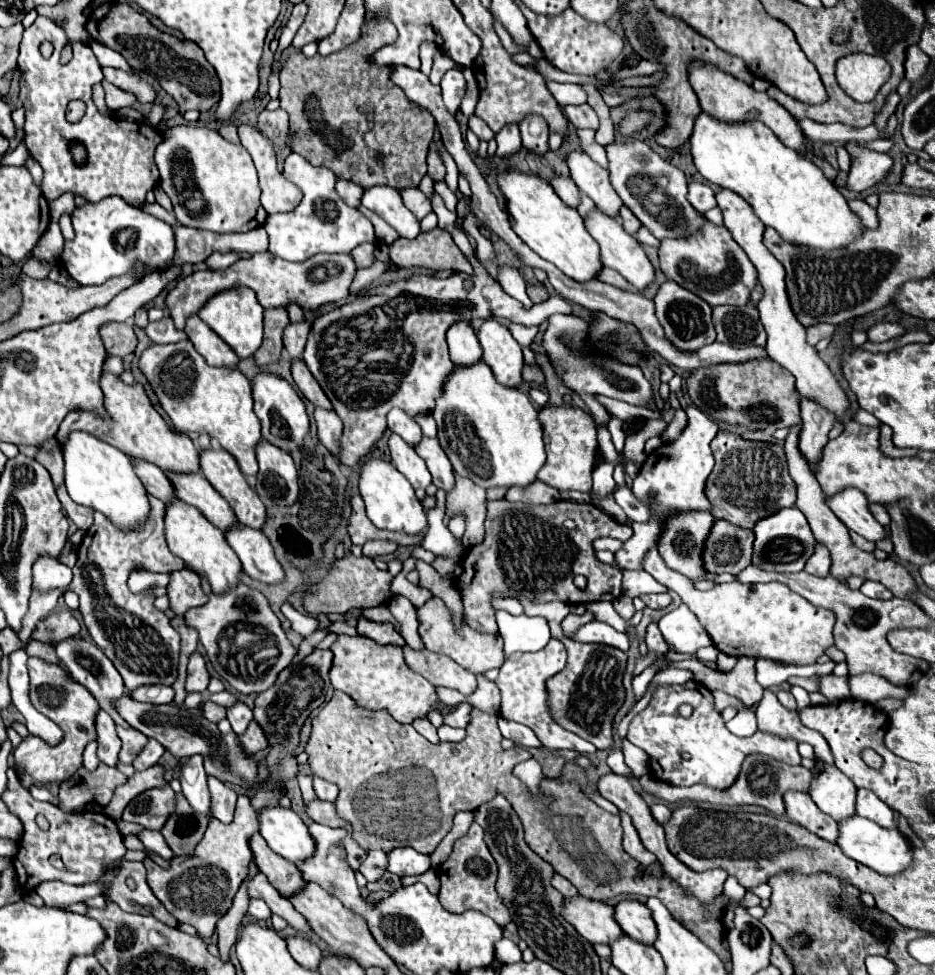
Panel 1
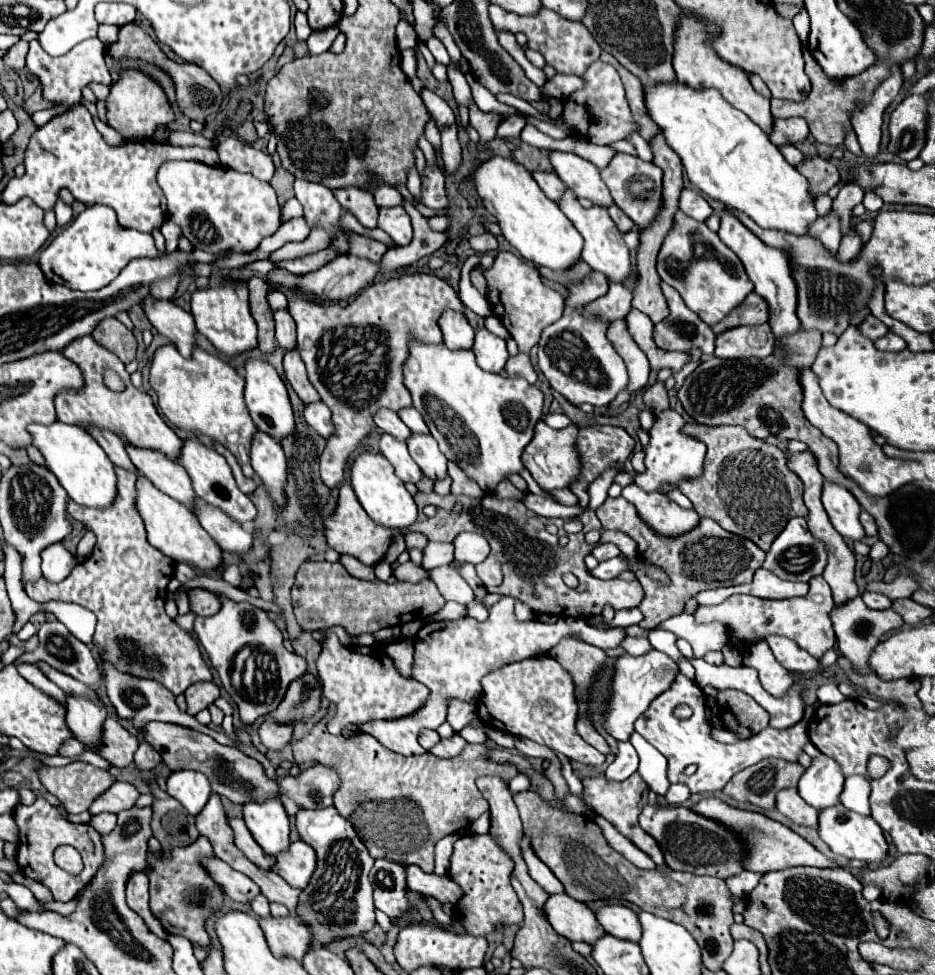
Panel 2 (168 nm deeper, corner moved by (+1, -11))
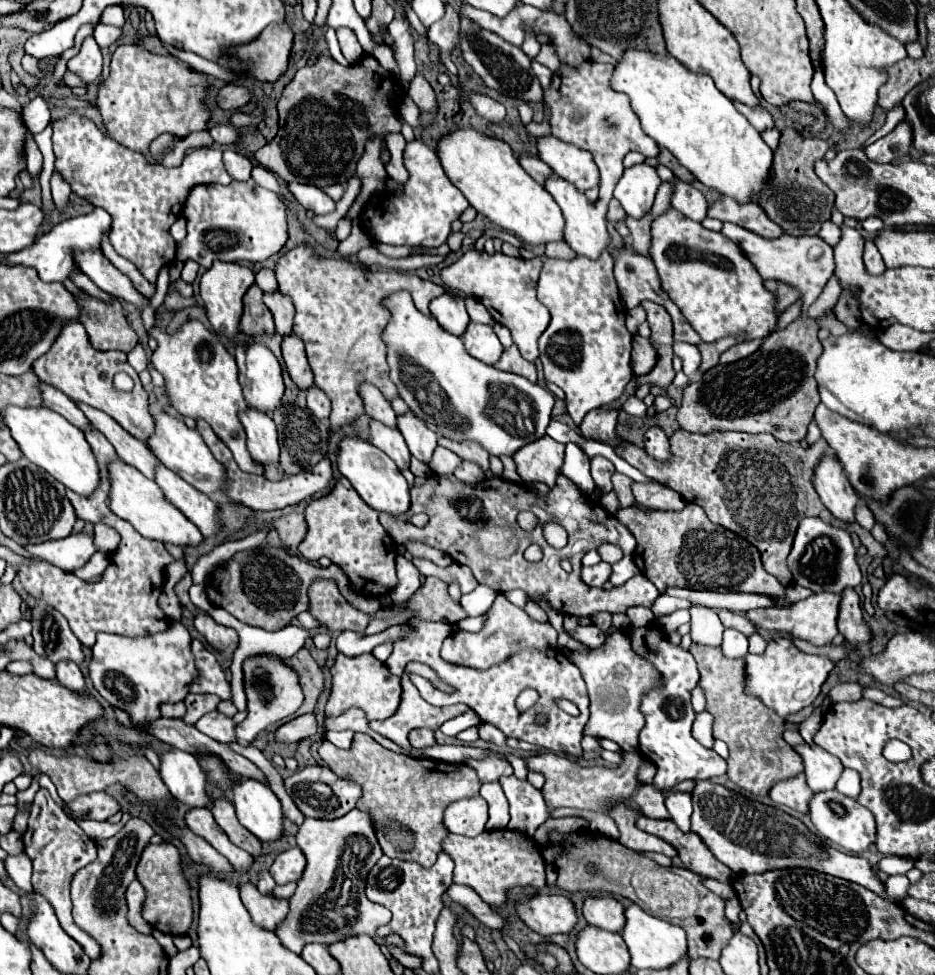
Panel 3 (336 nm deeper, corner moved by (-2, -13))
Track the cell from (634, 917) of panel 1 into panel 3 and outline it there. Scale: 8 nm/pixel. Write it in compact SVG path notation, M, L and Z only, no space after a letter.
M589 896L589 898L585 898L583 916L589 924L603 928L603 930L611 930L611 932L621 932L625 926L623 904L611 896L599 896L599 898Z

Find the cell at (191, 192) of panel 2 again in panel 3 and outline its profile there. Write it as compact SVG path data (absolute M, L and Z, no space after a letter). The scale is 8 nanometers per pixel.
M253 180L247 182L231 182L229 186L221 184L203 184L195 186L189 192L189 198L183 206L183 214L187 218L187 236L177 248L177 260L195 260L203 268L209 268L213 260L223 260L223 262L263 262L277 254L285 242L287 242L287 212L283 200L275 194L269 192L261 186L257 186Z

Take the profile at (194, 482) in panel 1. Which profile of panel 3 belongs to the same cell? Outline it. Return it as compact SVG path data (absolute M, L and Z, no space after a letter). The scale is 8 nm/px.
M75 402L79 404L79 408L83 410L83 414L87 416L87 420L113 444L115 452L119 454L119 458L129 464L129 466L135 466L139 472L143 472L147 478L153 478L155 474L155 464L159 464L159 460L151 454L151 450L147 448L145 442L133 438L129 432L125 432L111 416L107 416L105 412L93 408L93 406L87 406L87 404L81 404L81 402Z

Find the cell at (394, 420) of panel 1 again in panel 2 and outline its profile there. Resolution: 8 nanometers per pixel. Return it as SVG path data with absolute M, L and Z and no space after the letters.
M380 410L376 416L374 416L374 422L378 428L382 428L386 434L392 434L396 440L400 442L406 442L408 436L412 434L410 428L400 420L400 416L392 410Z

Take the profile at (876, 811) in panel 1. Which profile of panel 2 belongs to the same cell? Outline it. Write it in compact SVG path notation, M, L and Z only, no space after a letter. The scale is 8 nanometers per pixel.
M848 776L844 782L844 792L840 796L842 804L862 816L870 816L870 786L862 776Z

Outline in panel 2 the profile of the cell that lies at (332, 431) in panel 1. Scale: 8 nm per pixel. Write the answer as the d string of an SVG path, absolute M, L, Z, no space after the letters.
M316 402L316 404L308 404L304 410L304 418L306 422L324 438L328 440L330 436L334 436L334 424L332 424L332 412L326 404Z

